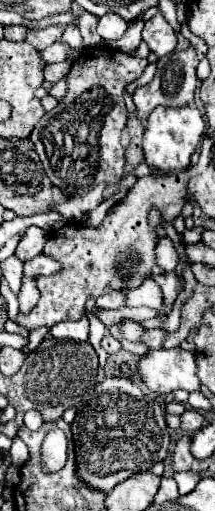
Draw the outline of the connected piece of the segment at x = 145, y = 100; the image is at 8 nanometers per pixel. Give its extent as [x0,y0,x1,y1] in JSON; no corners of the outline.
[133,47,197,121]

